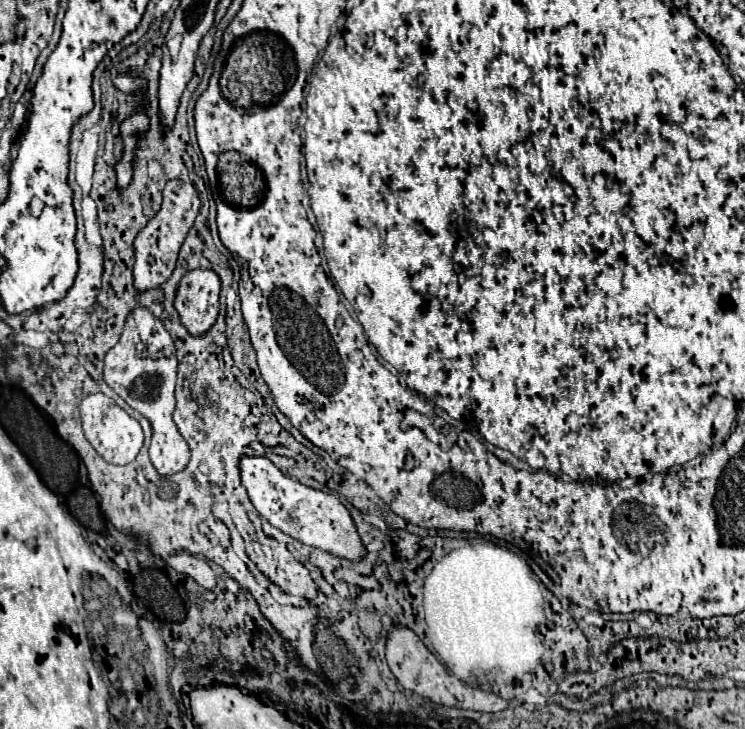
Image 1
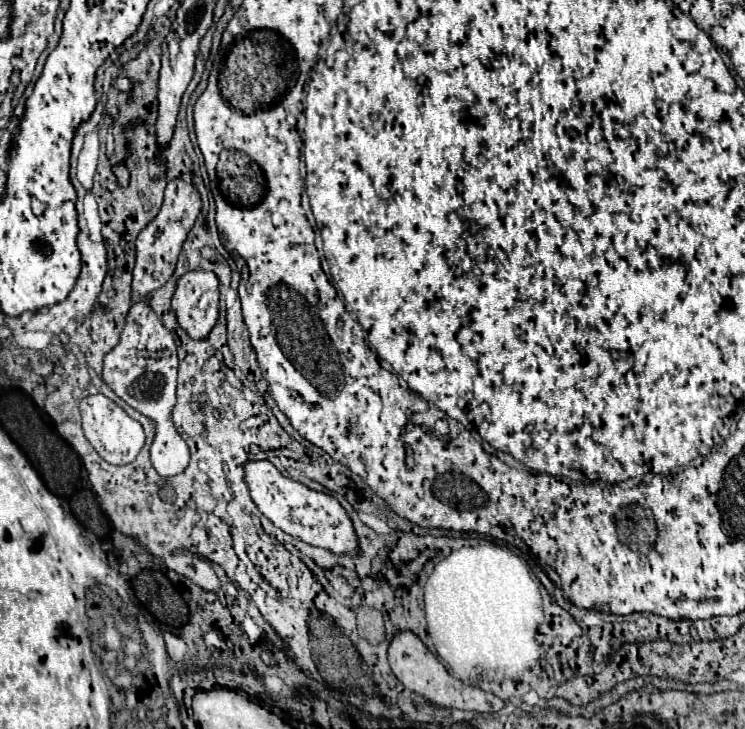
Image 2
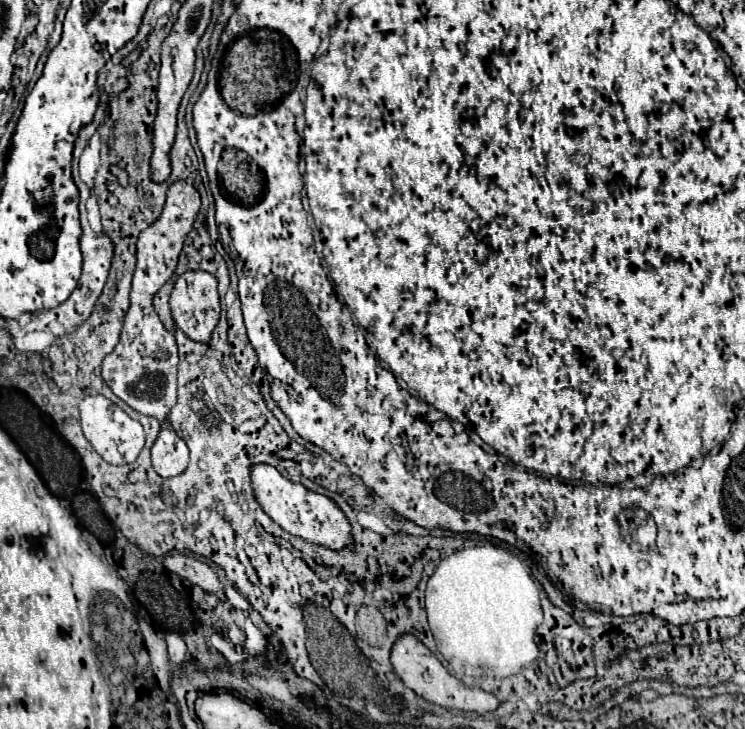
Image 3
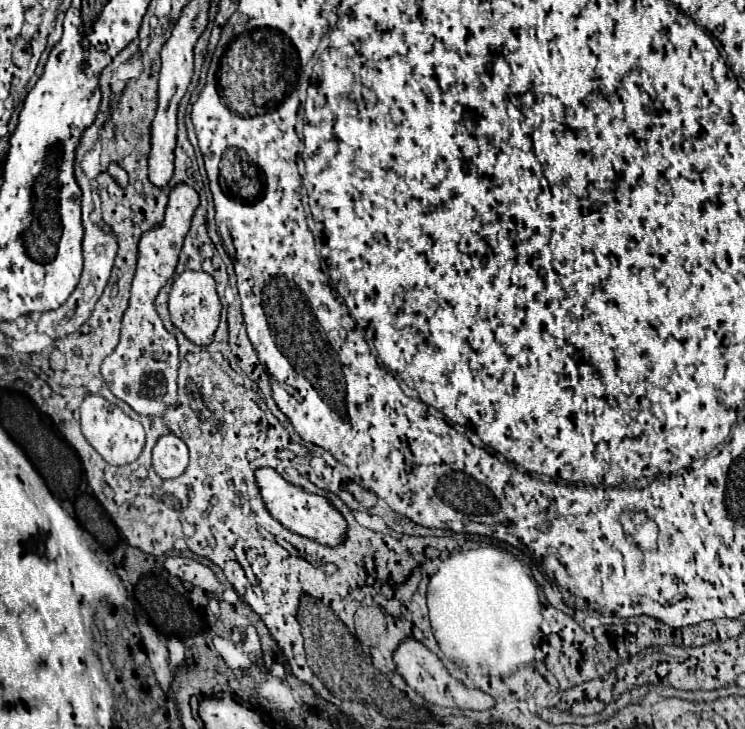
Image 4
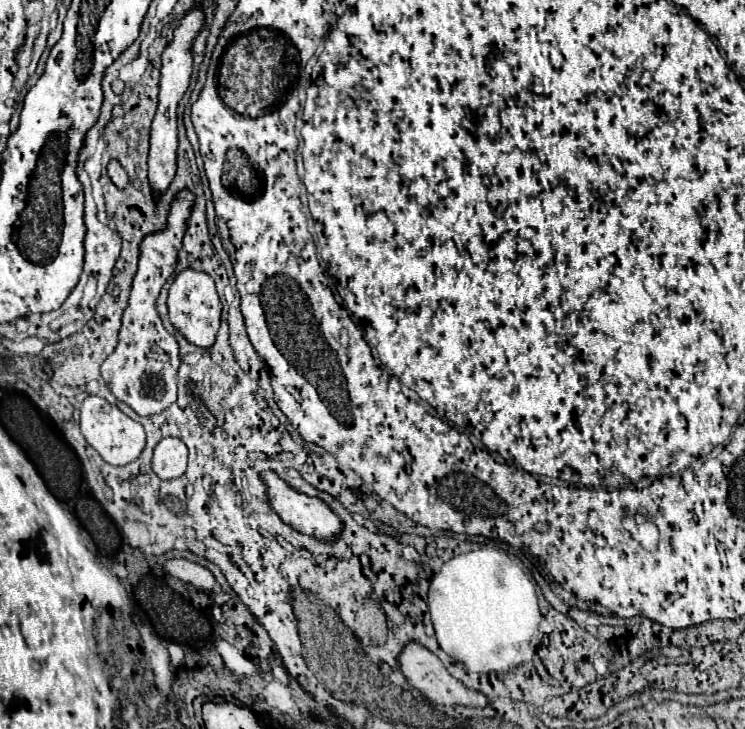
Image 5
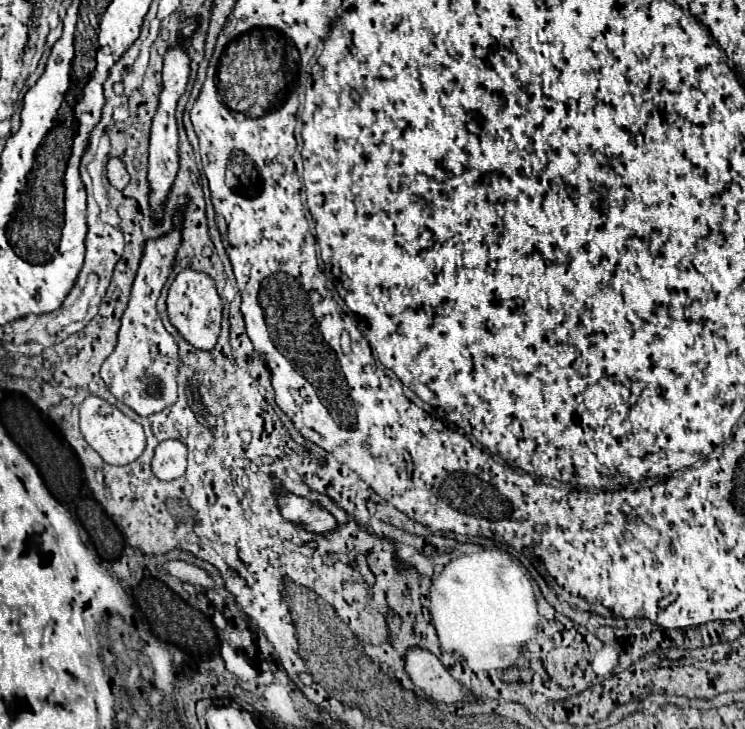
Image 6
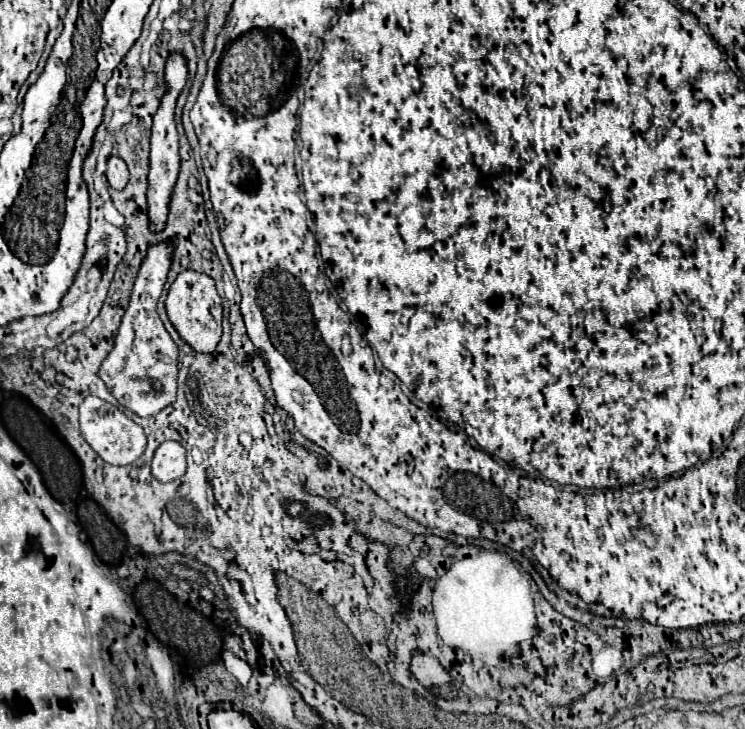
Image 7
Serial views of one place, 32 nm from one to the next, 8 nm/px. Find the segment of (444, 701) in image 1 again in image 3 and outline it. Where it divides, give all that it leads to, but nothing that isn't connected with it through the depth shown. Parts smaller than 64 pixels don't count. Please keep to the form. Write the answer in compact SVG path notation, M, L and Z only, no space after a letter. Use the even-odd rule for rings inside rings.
M404 634L392 648L392 666L394 672L402 678L402 682L412 688L418 696L422 696L424 700L438 704L442 708L456 708L456 710L474 710L474 712L490 712L496 710L498 700L480 690L480 688L468 688L464 686L460 680L456 680L454 676L448 674L448 670L442 666L442 662L412 634Z

